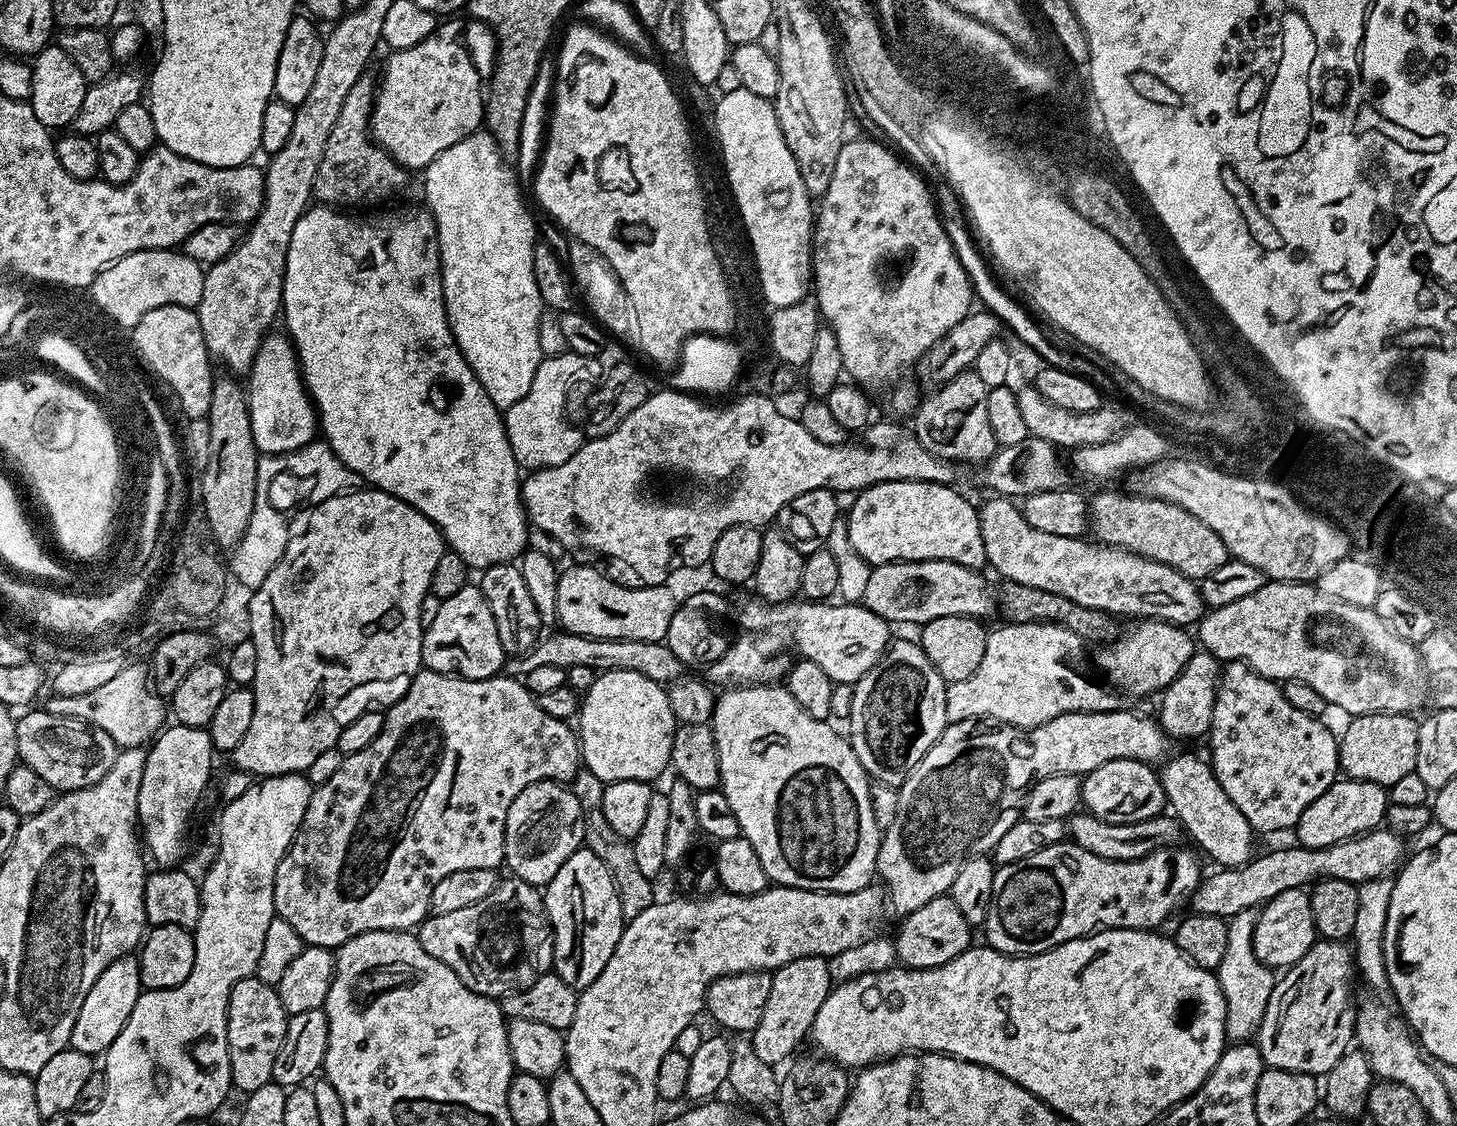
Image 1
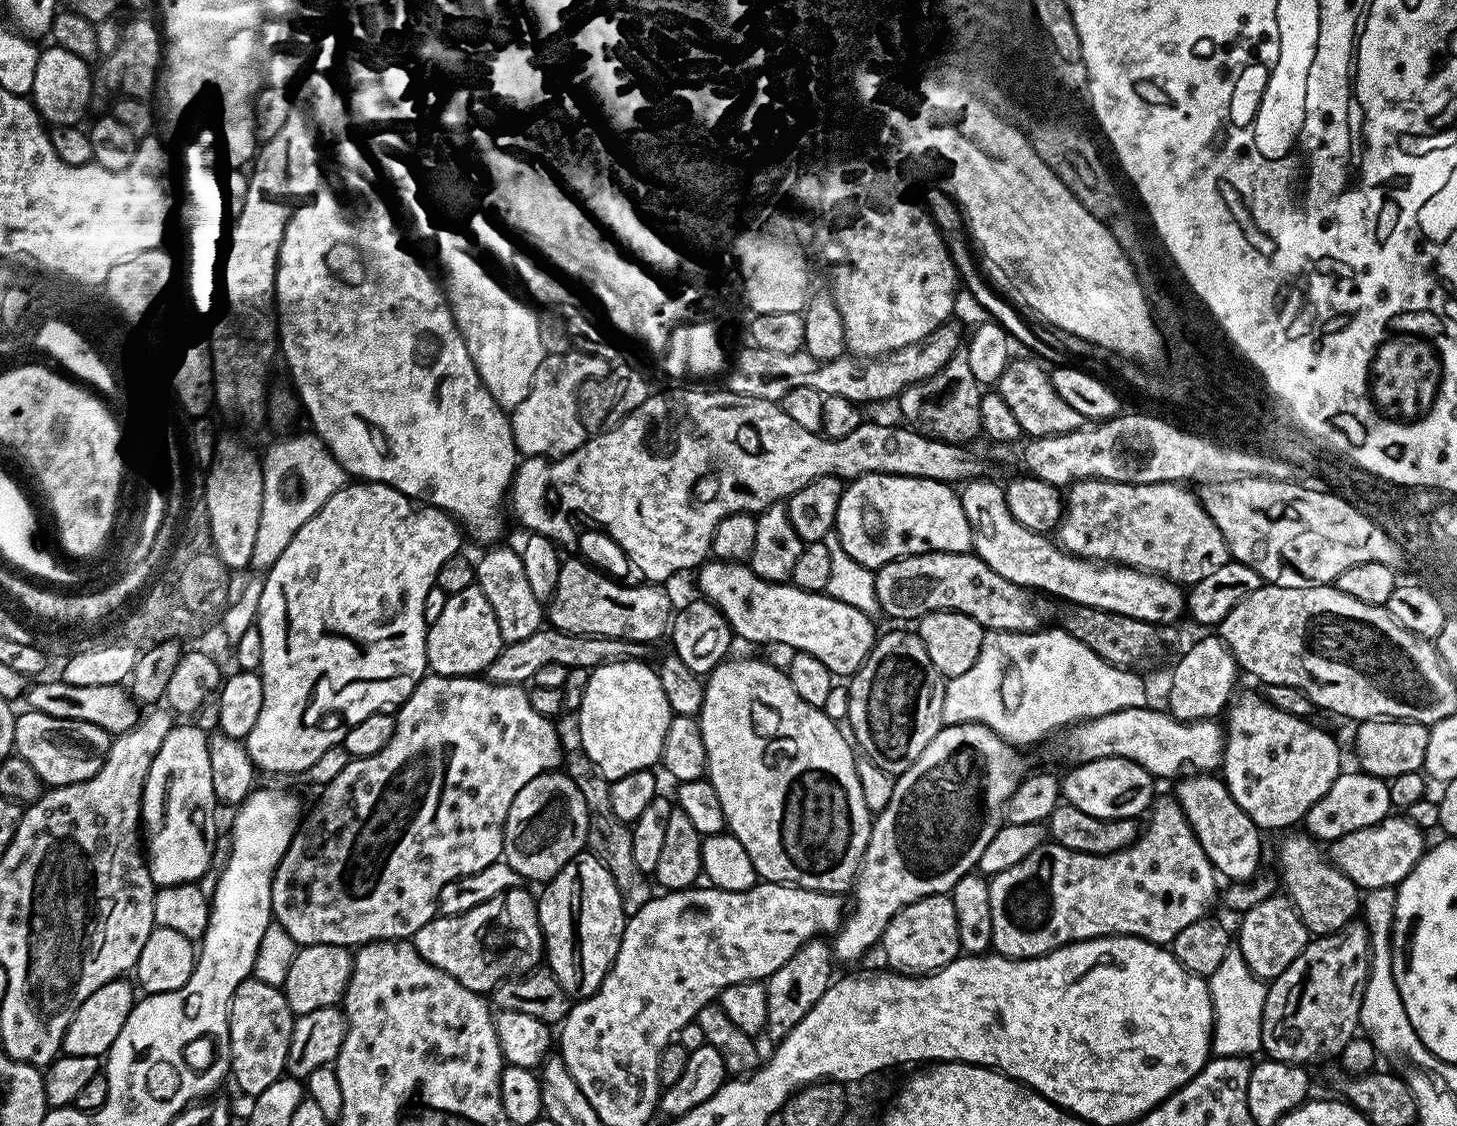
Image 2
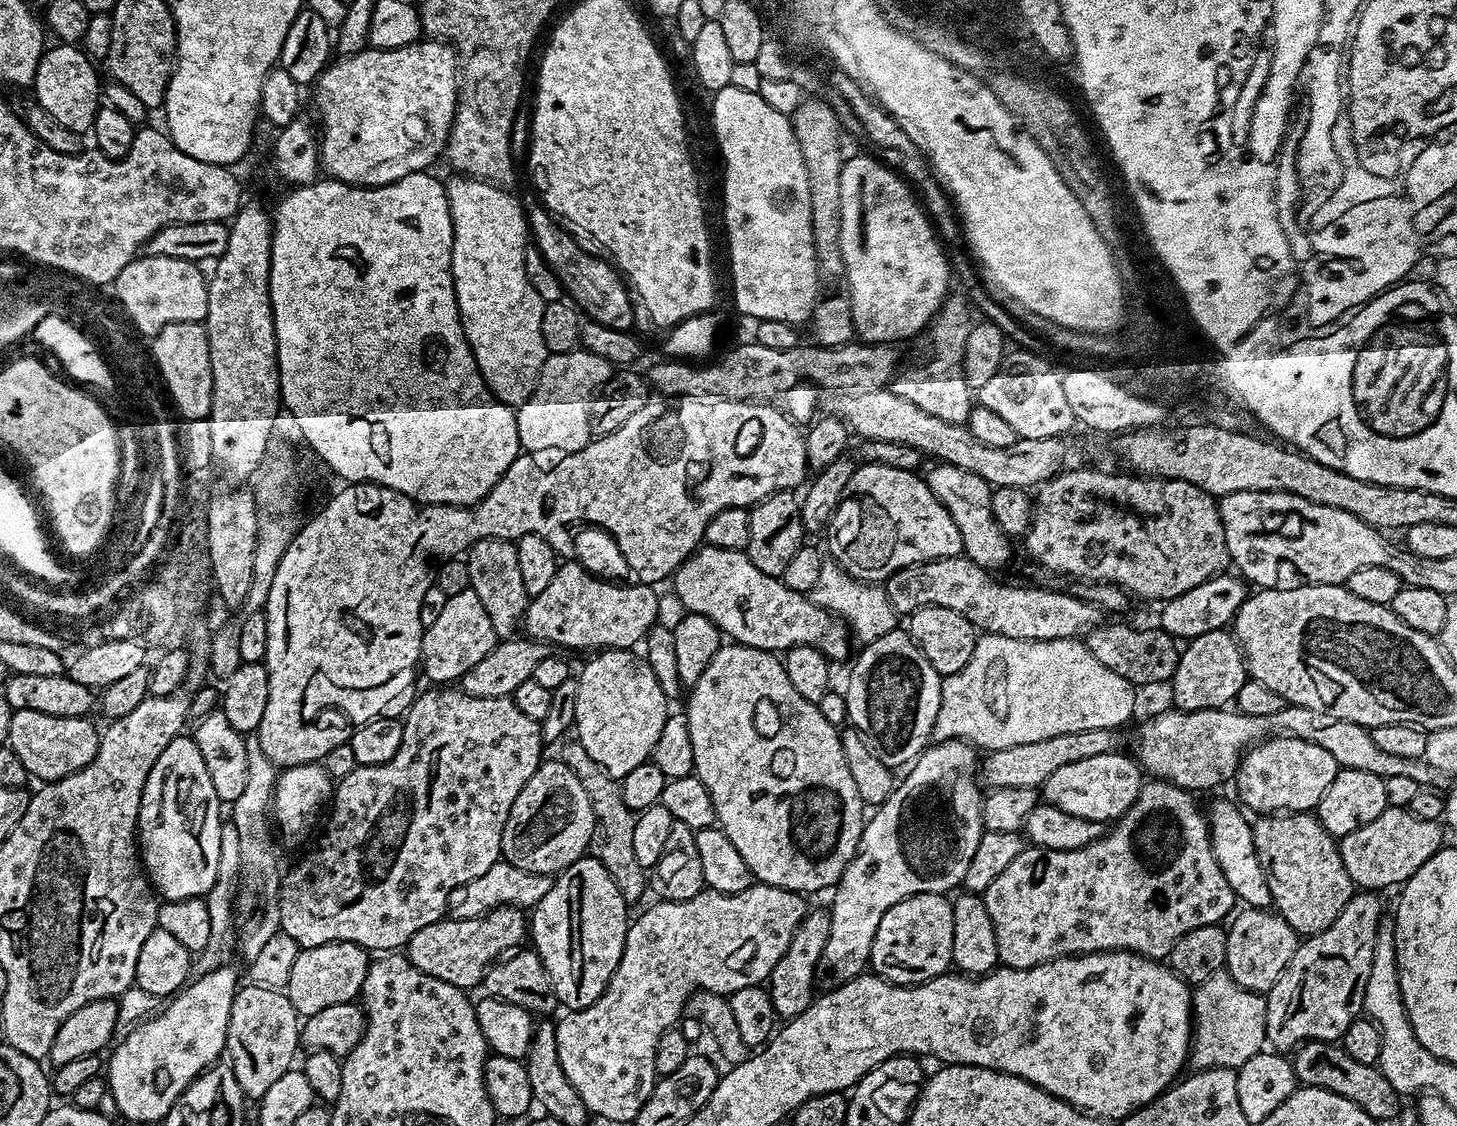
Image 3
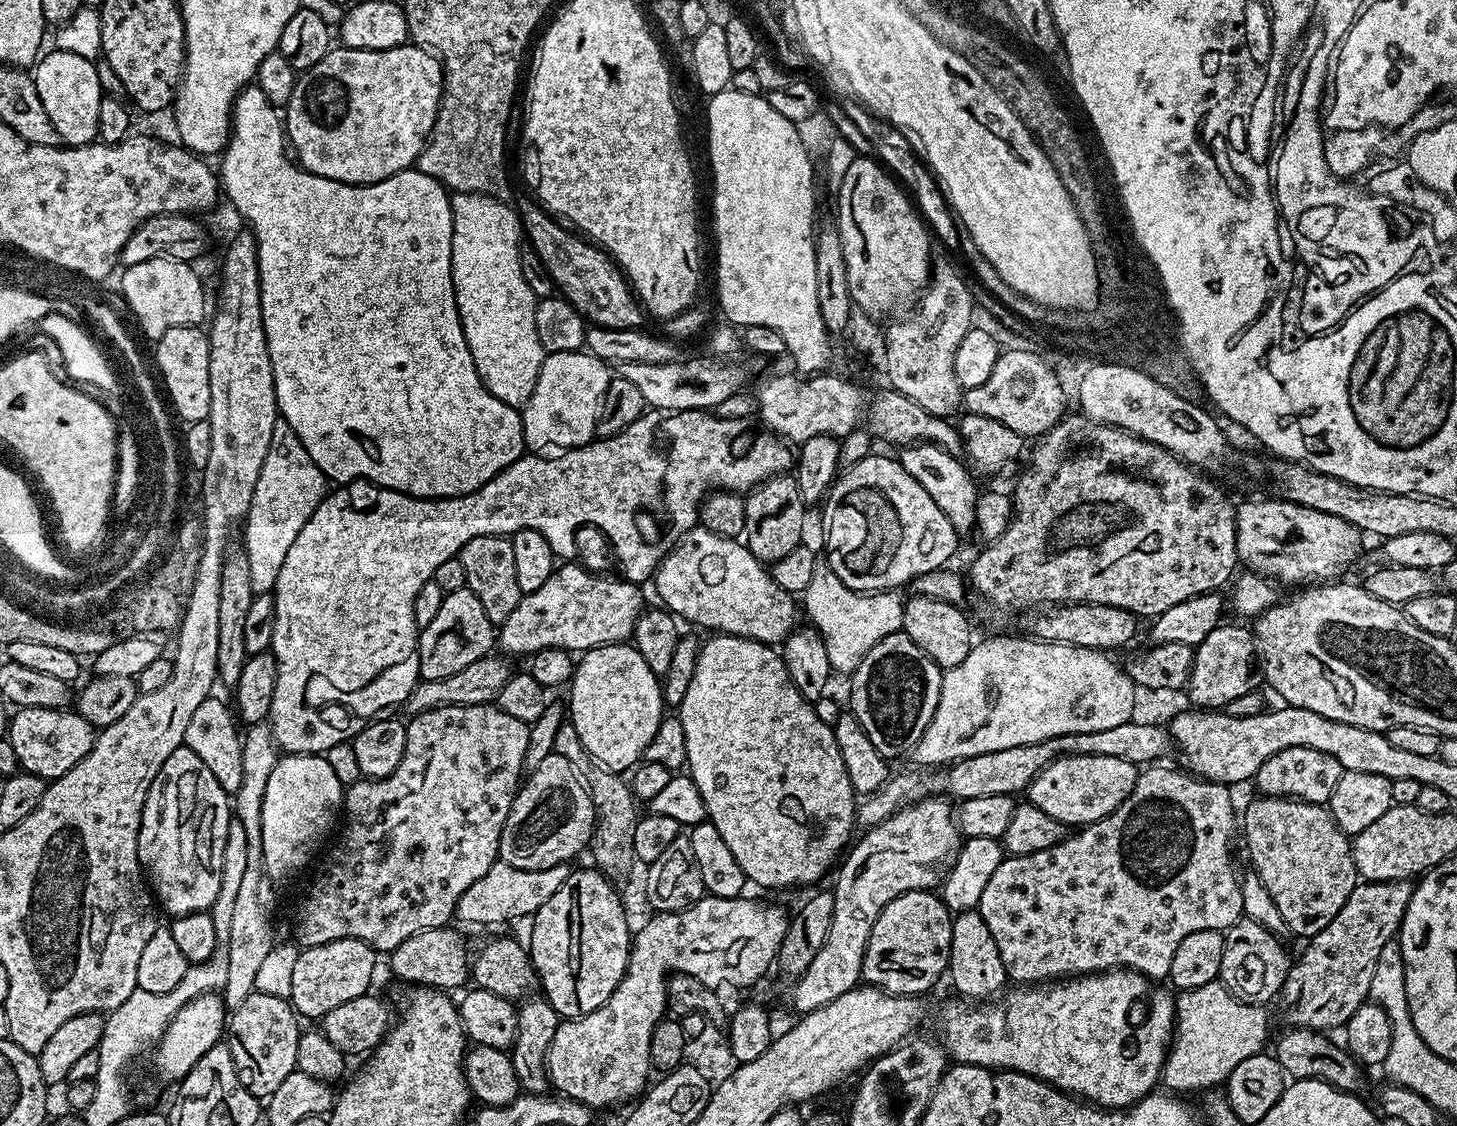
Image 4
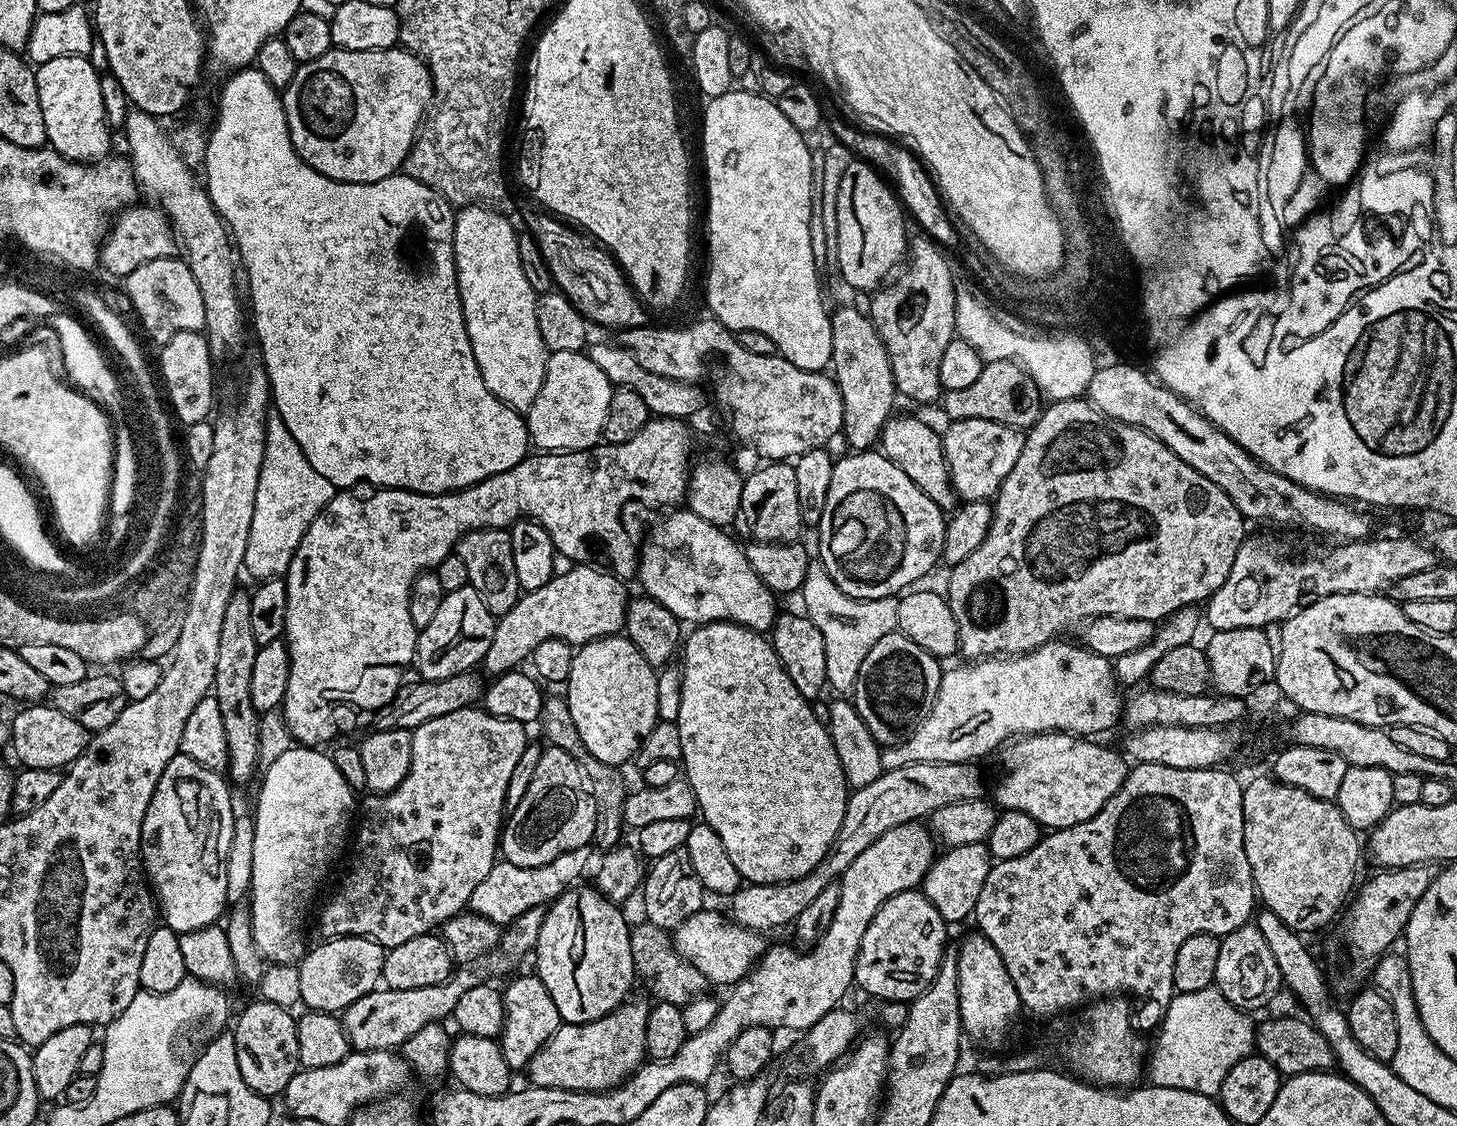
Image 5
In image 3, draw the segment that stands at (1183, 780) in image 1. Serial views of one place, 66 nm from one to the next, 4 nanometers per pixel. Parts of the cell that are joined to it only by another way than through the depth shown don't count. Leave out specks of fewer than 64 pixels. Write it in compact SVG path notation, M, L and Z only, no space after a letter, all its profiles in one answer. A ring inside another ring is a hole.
M1216 800L1212 805L1207 805L1206 815L1210 821L1214 858L1222 870L1230 890L1241 905L1249 908L1271 909L1273 903L1270 886L1266 882L1262 866L1258 862L1252 824L1250 820L1247 820L1249 817L1235 803L1233 804L1228 800Z

